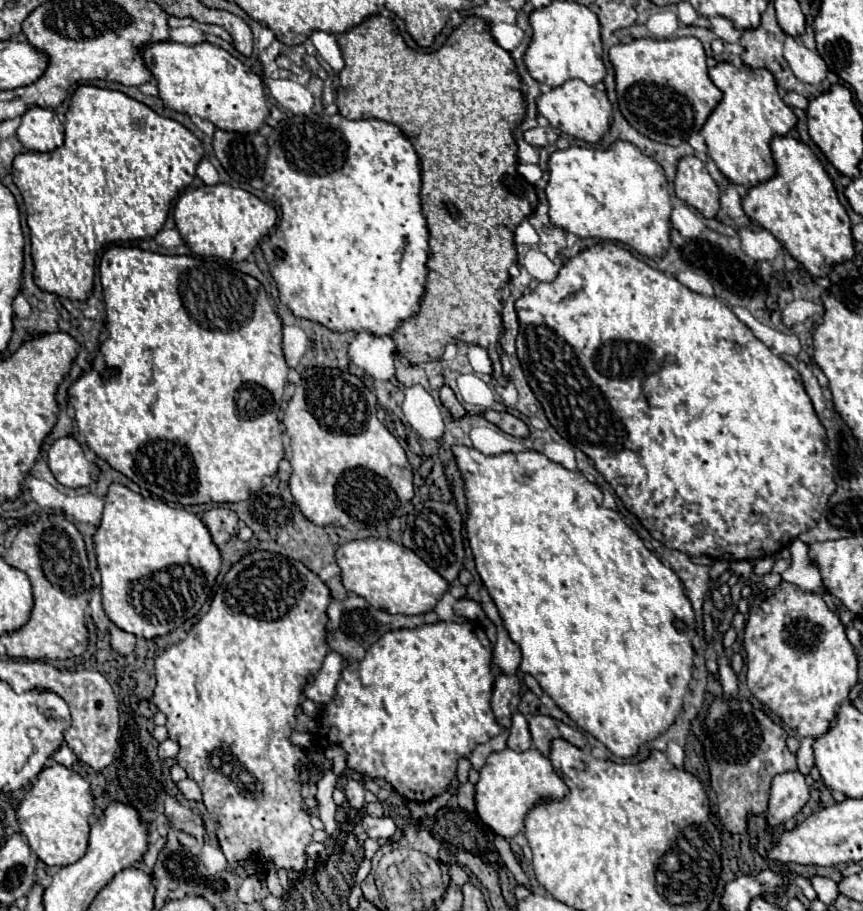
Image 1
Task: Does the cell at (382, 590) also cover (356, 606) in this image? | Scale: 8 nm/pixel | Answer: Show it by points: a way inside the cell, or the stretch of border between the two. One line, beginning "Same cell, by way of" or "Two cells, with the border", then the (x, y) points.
Two cells, with the border (348, 593), (361, 596), (371, 606), (384, 610), (389, 614), (416, 616), (433, 611)

